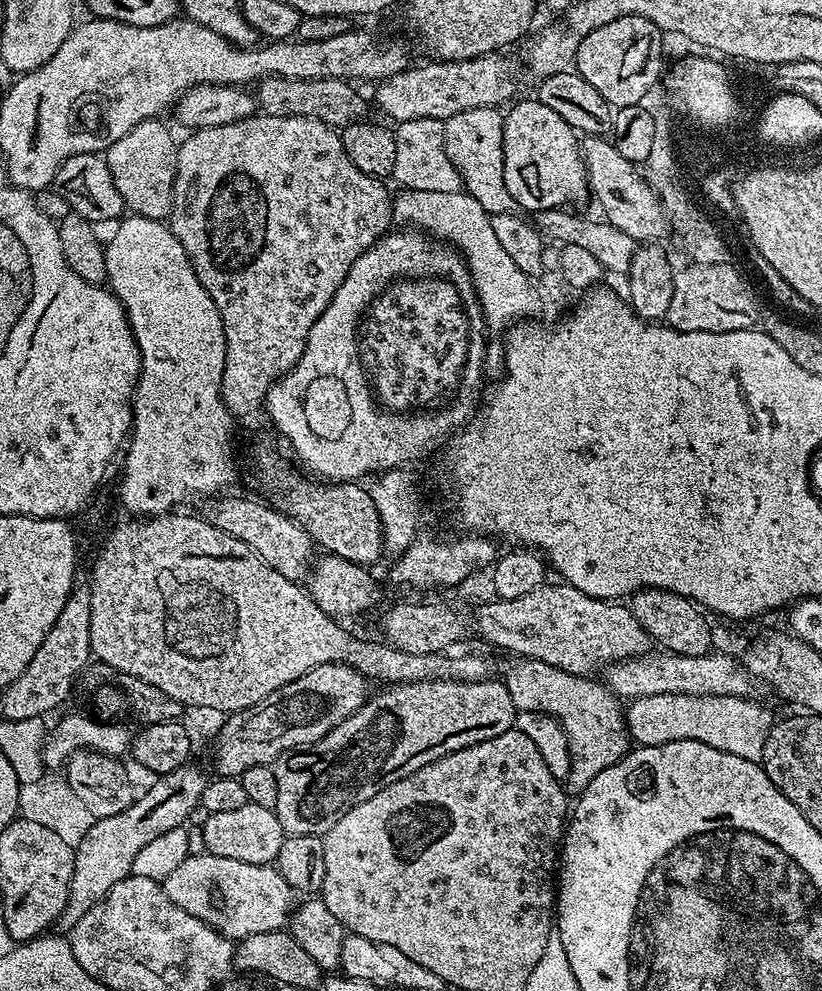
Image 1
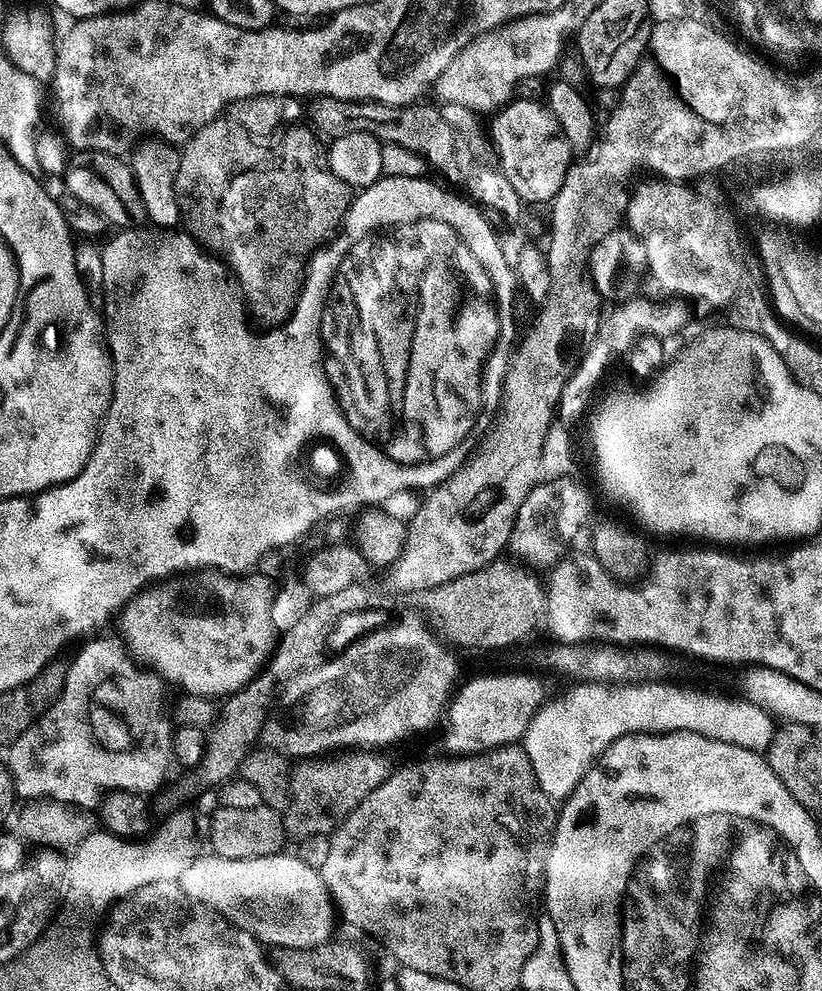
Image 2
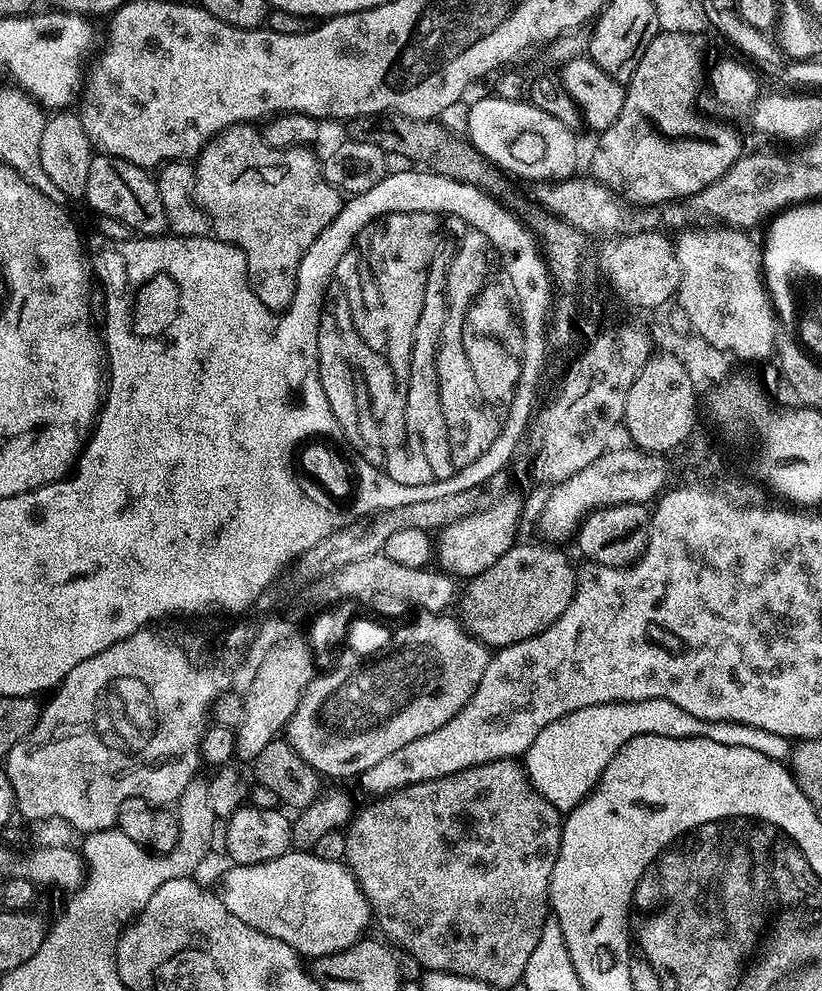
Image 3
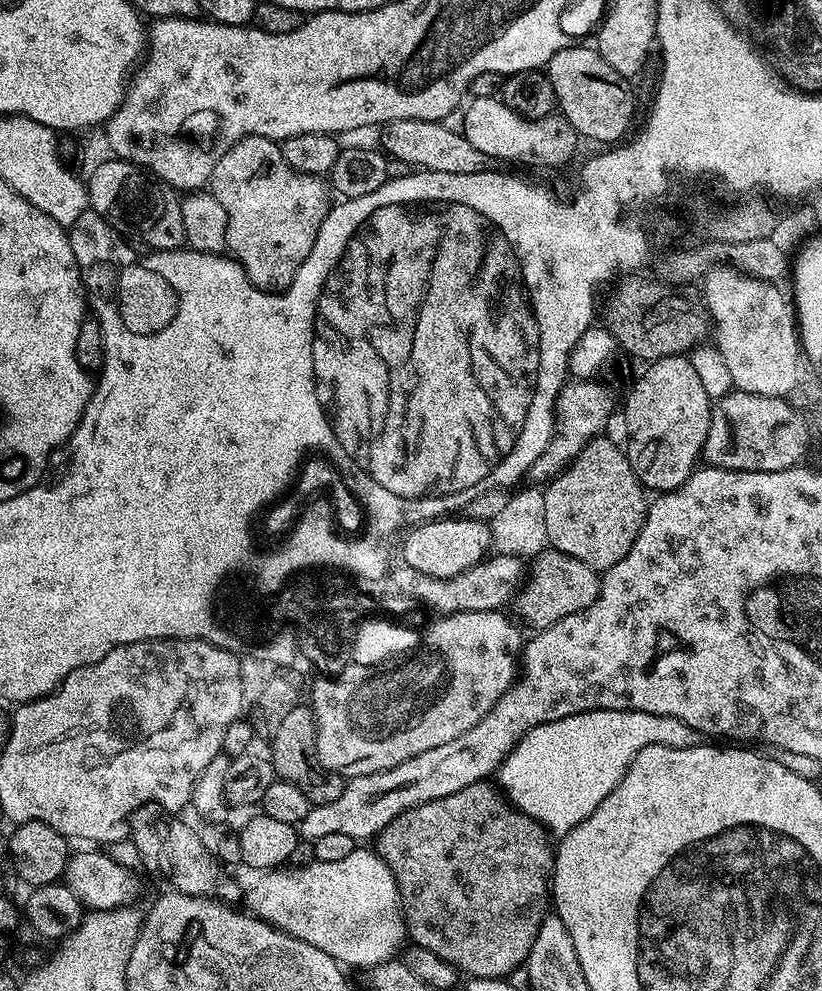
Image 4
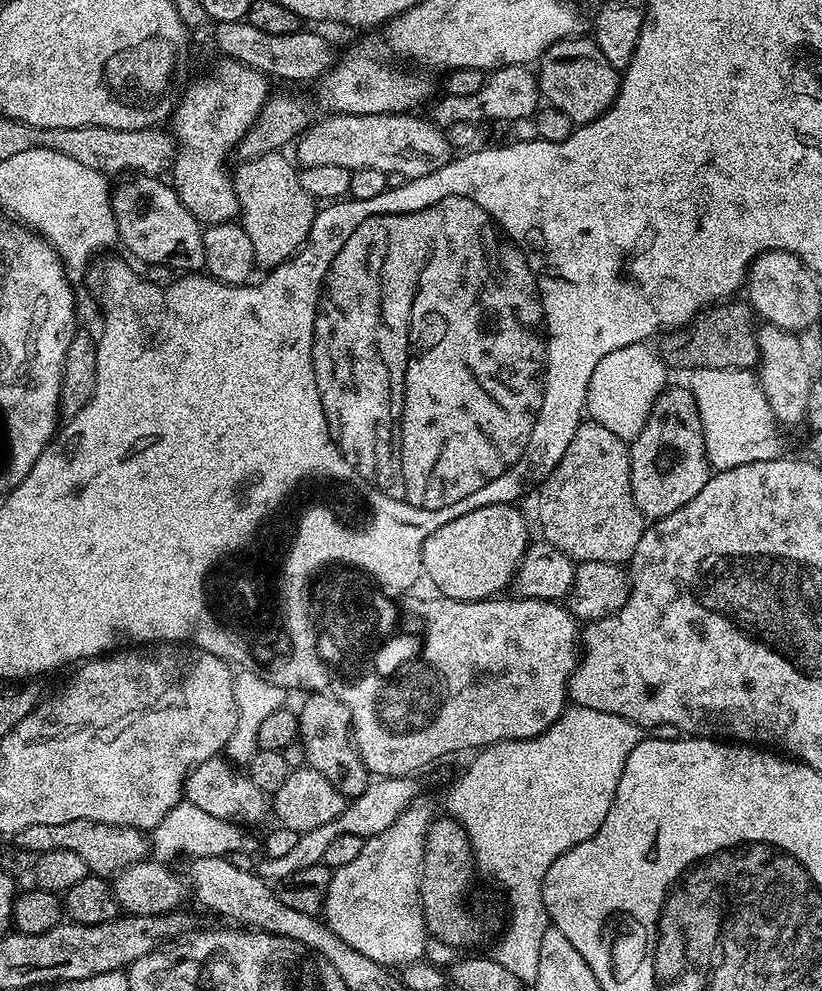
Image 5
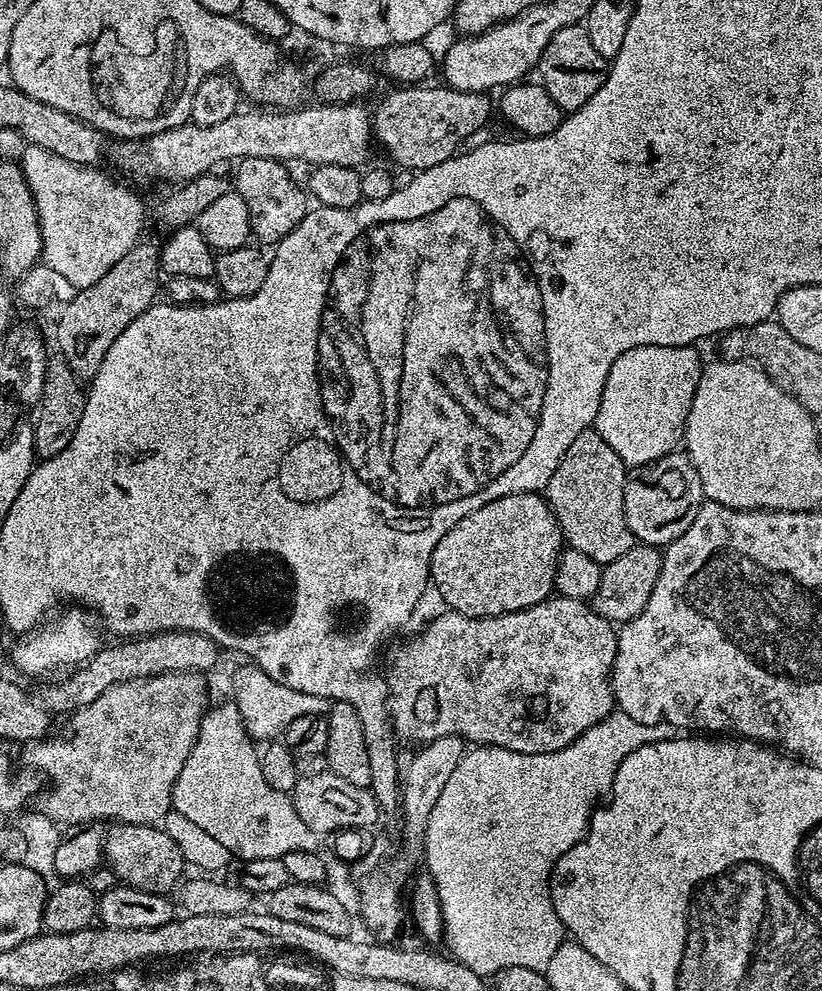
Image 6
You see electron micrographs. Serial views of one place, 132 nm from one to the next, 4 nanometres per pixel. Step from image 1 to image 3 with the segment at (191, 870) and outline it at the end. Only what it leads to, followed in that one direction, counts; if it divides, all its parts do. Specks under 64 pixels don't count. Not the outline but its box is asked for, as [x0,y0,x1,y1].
[222,850,373,958]

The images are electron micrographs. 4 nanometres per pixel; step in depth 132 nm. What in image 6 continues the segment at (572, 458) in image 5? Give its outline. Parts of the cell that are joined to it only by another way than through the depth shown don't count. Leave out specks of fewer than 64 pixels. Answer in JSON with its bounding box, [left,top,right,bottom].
[546,427,634,566]

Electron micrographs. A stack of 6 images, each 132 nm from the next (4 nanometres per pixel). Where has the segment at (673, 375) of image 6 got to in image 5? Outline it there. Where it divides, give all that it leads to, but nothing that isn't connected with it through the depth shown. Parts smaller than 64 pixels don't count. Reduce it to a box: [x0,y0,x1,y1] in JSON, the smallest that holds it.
[586,342,669,442]

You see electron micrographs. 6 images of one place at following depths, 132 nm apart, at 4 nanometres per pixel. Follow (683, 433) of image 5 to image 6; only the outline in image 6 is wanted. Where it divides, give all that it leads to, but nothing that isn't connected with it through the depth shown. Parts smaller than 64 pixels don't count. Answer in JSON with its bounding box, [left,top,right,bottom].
[624,451,706,546]

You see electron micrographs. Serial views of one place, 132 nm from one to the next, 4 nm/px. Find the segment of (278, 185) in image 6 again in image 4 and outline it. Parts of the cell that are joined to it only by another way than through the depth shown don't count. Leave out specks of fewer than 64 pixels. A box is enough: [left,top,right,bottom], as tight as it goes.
[210,136,334,292]

